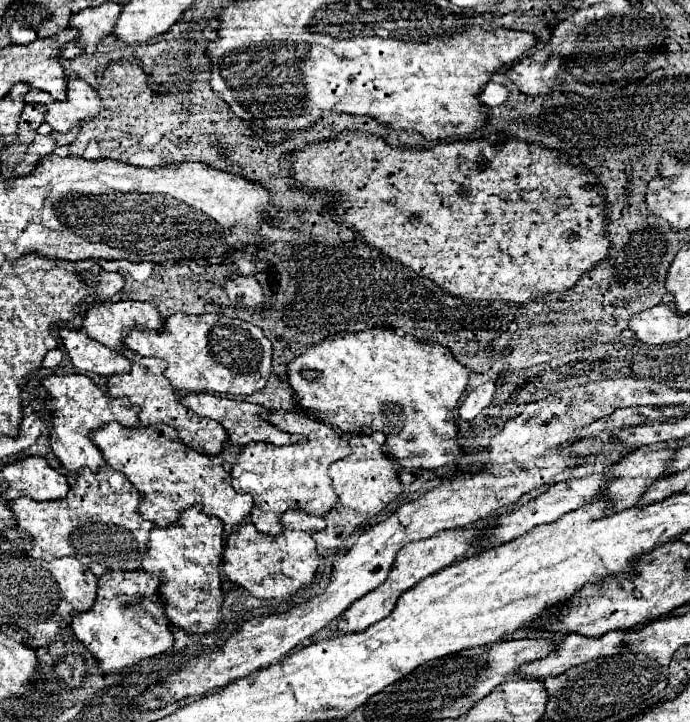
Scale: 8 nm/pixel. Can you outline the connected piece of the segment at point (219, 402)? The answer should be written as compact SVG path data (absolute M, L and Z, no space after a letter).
M189 393L189 395L183 395L179 399L183 405L191 407L195 413L199 413L201 417L211 417L215 421L219 421L225 431L227 431L227 439L231 445L247 445L247 443L257 443L257 441L263 441L263 443L273 443L273 445L291 445L291 443L299 443L299 441L305 441L305 437L301 435L289 435L285 431L279 431L275 429L271 423L267 423L265 419L261 419L261 411L263 407L261 405L253 405L253 403L241 403L241 401L235 401L235 399L225 399L225 397L217 397L217 395L211 395L211 393Z

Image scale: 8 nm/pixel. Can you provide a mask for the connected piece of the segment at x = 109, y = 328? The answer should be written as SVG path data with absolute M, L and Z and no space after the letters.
M119 301L119 303L99 303L87 309L83 329L89 337L99 343L117 349L119 353L125 349L121 345L121 333L125 327L143 327L143 329L161 329L163 317L159 315L153 303L145 301Z

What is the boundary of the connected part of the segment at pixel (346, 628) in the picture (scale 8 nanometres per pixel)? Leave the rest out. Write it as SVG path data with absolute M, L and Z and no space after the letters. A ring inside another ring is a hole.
M449 529L443 533L437 533L431 539L423 539L423 541L415 541L411 545L405 545L405 549L401 549L397 561L395 561L395 569L391 571L391 577L387 577L387 581L383 585L379 585L379 589L375 589L375 593L367 593L367 597L361 597L359 601L355 601L355 605L351 605L351 609L347 609L347 613L343 613L343 617L337 623L337 631L339 633L361 633L367 627L371 627L373 623L385 619L397 599L409 591L411 587L415 587L421 579L437 573L439 569L451 565L457 557L465 555L467 551L471 551L475 547L475 541L483 535L481 529ZM347 615L347 617L345 617Z

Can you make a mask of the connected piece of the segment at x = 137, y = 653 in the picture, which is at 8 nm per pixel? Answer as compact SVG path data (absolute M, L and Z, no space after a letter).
M117 569L115 573L111 571L97 579L97 597L95 597L91 609L87 609L83 613L75 613L75 617L71 621L71 629L77 635L77 639L83 641L83 645L97 657L99 667L105 673L127 669L133 663L155 657L173 645L173 633L169 631L169 621L163 615L163 603L157 597L157 585L159 585L159 577L155 577L153 573L145 573L141 569L137 569L137 571Z

